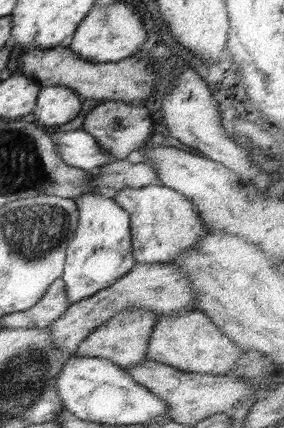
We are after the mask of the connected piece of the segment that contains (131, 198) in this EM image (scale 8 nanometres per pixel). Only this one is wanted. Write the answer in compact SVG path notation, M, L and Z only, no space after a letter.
M162 184L124 187L113 198L120 208L130 214L132 253L136 263L171 263L207 233L204 220L192 202L179 192Z

